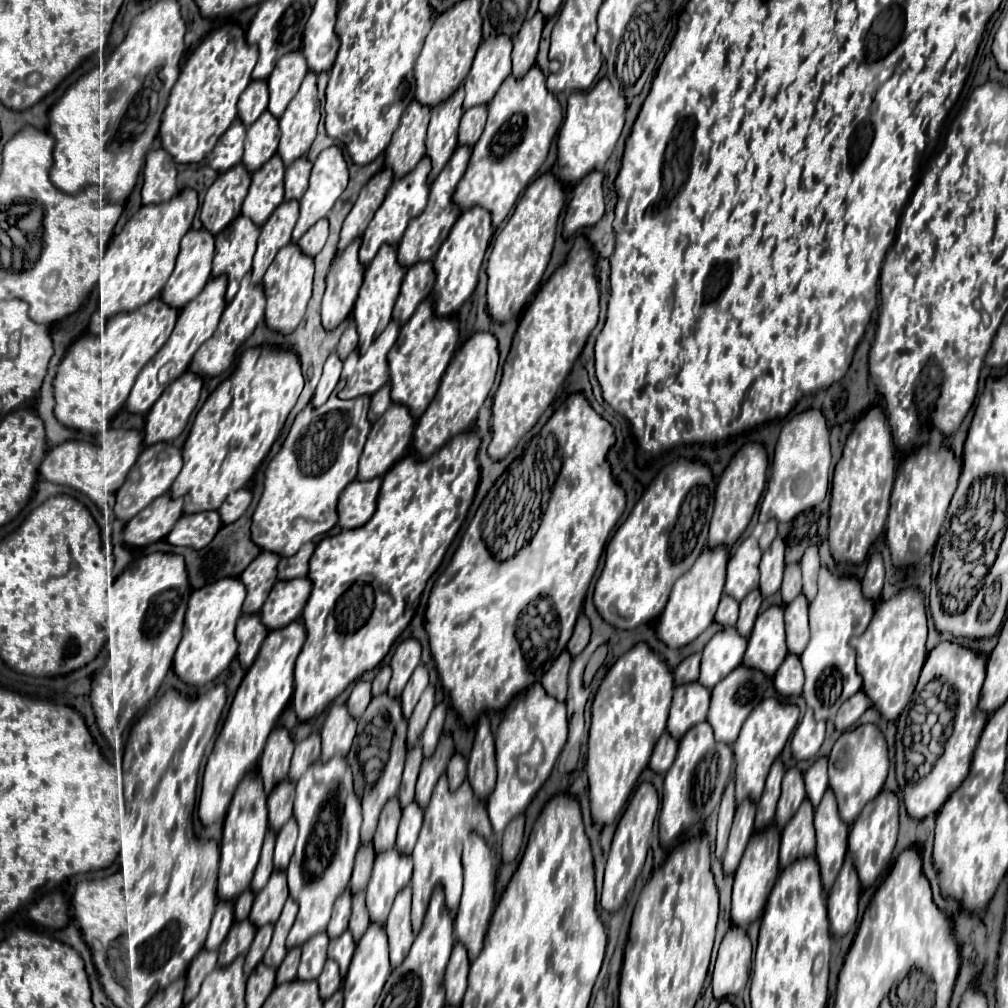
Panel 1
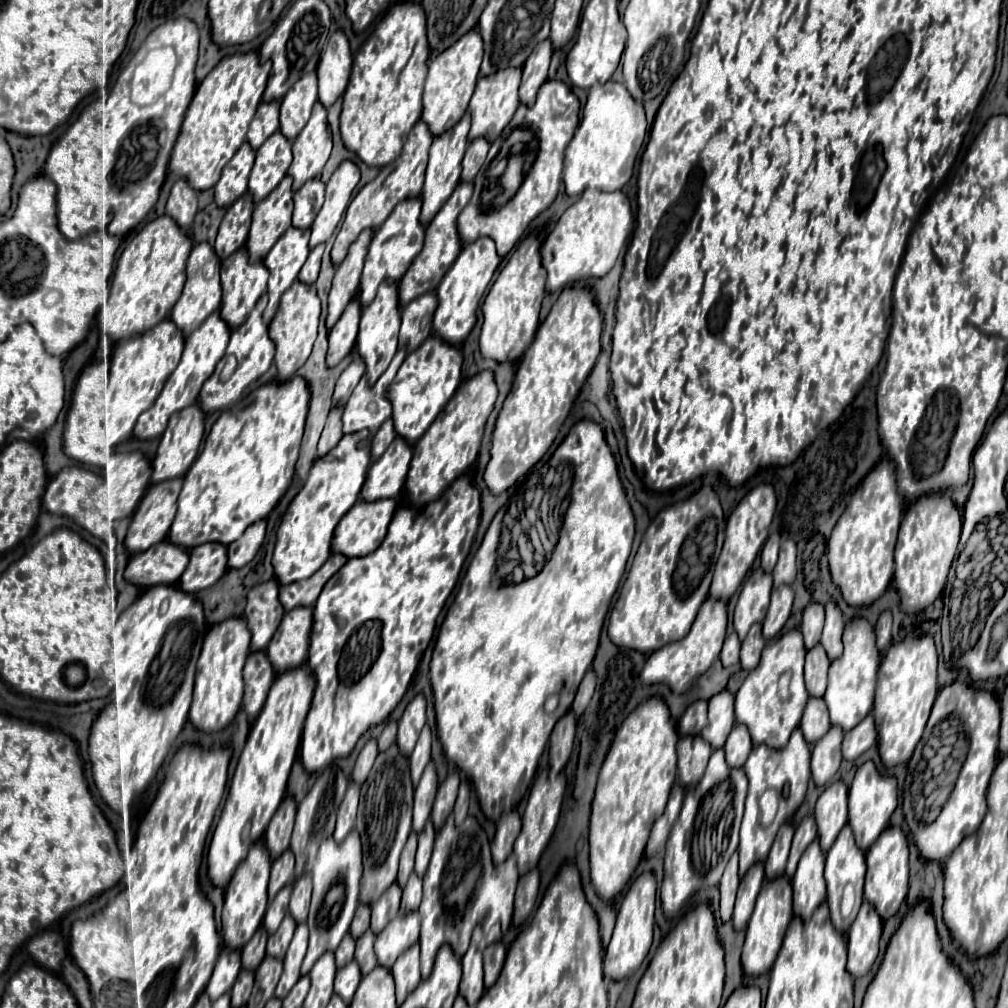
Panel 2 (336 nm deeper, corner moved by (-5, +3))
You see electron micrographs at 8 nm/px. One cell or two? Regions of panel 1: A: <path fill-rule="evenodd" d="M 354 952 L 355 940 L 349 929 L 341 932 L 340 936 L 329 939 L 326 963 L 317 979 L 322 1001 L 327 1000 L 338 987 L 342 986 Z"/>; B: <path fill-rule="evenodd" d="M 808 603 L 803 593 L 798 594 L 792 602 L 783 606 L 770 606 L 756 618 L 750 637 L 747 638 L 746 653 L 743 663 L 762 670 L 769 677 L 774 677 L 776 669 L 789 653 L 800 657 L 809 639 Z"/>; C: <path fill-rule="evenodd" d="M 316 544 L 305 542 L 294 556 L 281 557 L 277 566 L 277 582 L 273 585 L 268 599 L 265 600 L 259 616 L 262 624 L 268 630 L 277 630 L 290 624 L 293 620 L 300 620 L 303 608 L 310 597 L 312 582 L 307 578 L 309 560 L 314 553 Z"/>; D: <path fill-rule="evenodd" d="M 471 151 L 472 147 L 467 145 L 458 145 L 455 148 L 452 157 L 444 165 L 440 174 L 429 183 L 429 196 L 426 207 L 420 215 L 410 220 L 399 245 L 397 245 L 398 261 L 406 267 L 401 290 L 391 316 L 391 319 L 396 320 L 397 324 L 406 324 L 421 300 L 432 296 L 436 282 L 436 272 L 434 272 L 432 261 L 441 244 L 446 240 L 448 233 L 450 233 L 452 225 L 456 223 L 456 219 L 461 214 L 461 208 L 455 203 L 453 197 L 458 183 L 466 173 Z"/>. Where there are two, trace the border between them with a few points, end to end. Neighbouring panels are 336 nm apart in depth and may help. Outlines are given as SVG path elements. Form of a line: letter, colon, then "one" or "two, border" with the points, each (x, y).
A: two, border (327, 958), (329, 957), (337, 965), (342, 979)
B: two, border (783, 606), (784, 640), (789, 652)
C: two, border (306, 577), (291, 578), (277, 579)
D: two, border (431, 261), (419, 261), (406, 269)

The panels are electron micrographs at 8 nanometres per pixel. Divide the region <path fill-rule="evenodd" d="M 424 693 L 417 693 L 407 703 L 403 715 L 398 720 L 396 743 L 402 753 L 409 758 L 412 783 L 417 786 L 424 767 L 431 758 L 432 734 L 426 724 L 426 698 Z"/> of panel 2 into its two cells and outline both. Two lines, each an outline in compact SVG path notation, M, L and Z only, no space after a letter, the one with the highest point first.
M417 693L407 703L403 715L398 720L396 743L406 756L411 755L421 729L426 725L426 698L424 693Z
M428 724L424 725L424 729L421 729L419 737L411 755L408 755L410 763L410 772L412 783L417 786L421 775L424 773L424 767L428 765L429 759L431 758L431 740L432 734Z

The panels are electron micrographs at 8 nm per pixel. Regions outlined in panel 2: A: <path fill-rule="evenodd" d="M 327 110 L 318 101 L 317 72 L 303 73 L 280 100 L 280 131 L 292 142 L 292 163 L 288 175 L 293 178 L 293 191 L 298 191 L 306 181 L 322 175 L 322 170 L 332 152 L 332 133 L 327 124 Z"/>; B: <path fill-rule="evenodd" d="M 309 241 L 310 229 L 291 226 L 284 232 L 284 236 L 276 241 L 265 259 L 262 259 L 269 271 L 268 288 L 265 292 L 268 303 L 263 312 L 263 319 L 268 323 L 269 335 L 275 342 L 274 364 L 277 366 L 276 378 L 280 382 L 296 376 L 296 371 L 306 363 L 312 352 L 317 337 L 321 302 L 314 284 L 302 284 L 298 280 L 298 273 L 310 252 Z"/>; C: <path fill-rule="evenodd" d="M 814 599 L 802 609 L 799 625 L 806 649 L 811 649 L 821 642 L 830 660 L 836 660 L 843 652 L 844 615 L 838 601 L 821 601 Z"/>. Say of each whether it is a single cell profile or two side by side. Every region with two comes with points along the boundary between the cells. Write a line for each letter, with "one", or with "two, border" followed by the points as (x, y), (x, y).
A: two, border (317, 99), (311, 107), (304, 126), (292, 141)
B: two, border (297, 280), (280, 295), (279, 303), (269, 324)
C: two, border (823, 601), (824, 618), (820, 641)

